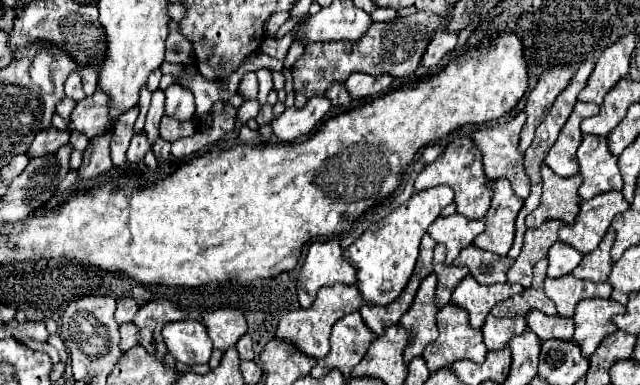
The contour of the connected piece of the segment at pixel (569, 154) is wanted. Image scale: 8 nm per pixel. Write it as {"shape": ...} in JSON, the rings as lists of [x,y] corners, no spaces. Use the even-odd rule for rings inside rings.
{"shape":[[[576,102],[568,122],[564,124],[556,144],[550,148],[548,156],[544,158],[544,164],[550,166],[558,176],[574,176],[578,174],[578,158],[576,150],[578,144],[582,142],[582,132],[580,132],[580,122],[588,116],[594,116],[600,112],[598,104],[586,104],[586,102]]]}

